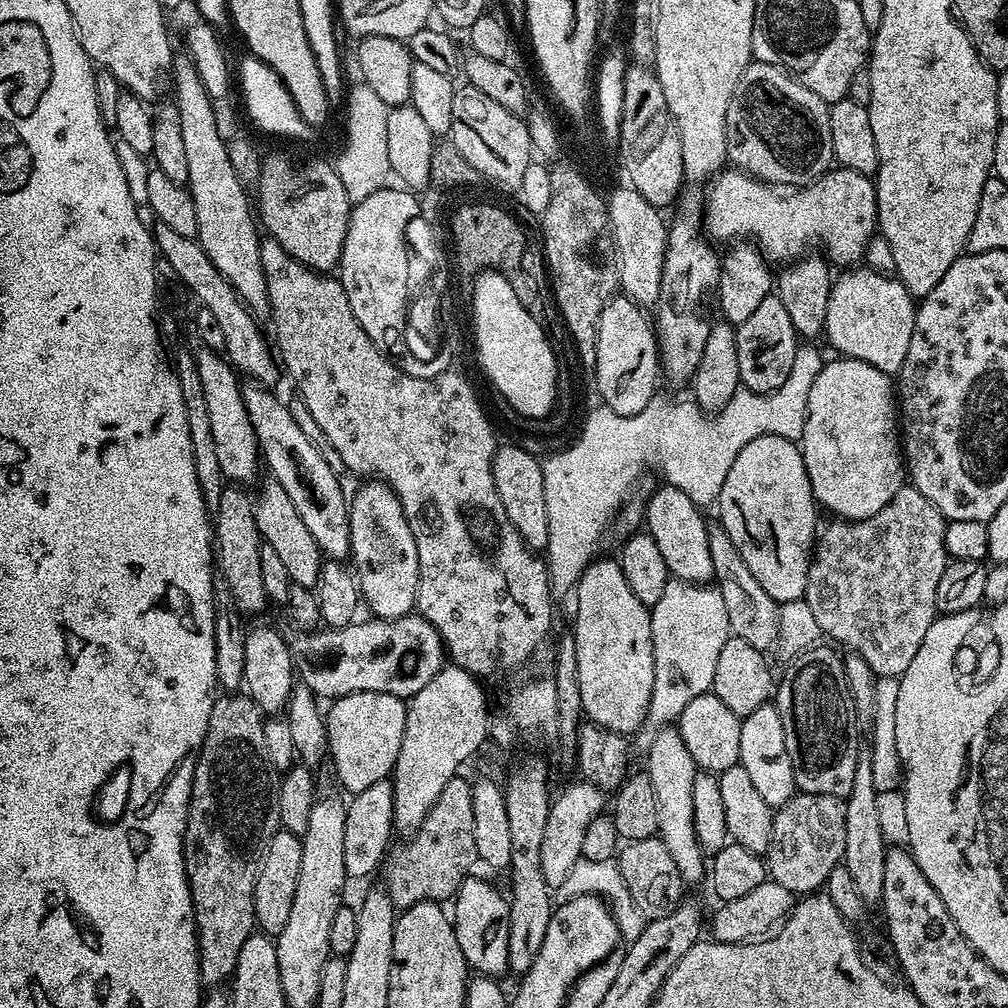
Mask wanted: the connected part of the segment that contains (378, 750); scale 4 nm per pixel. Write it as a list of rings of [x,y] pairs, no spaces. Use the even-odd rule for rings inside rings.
[[[355,692],[349,696],[341,696],[339,700],[331,701],[326,712],[328,725],[328,756],[330,764],[336,767],[336,776],[348,794],[355,794],[374,786],[374,782],[389,779],[392,769],[396,766],[398,750],[402,746],[402,734],[406,730],[405,701],[394,694],[385,692]]]

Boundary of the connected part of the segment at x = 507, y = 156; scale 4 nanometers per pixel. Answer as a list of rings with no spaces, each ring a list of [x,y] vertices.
[[[471,86],[457,87],[454,94],[450,141],[462,157],[466,158],[466,162],[480,172],[481,177],[488,179],[489,176],[490,179],[497,180],[500,184],[518,186],[522,182],[522,174],[526,174],[526,166],[534,163],[534,151],[525,121],[517,113],[506,110],[506,106],[498,106],[494,98],[486,98],[482,90]]]

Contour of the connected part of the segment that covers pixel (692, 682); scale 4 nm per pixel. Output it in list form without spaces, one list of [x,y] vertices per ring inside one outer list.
[[[669,579],[662,598],[650,608],[650,634],[654,650],[654,690],[650,694],[644,724],[634,733],[634,744],[640,750],[654,746],[654,738],[671,722],[679,721],[682,710],[698,694],[709,691],[714,682],[718,654],[733,635],[722,594],[716,586],[691,584]]]

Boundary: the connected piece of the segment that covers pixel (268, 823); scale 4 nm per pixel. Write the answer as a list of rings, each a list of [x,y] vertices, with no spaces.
[[[220,694],[212,701],[210,710],[210,722],[206,730],[204,744],[196,758],[196,769],[192,779],[192,797],[188,803],[188,821],[184,831],[184,869],[188,875],[188,885],[192,891],[192,909],[196,915],[196,948],[200,951],[200,979],[205,985],[220,986],[227,981],[236,970],[238,962],[238,950],[242,950],[242,942],[253,935],[257,927],[256,911],[254,910],[254,886],[257,884],[258,873],[262,870],[262,863],[266,859],[266,847],[270,838],[279,831],[280,815],[278,814],[277,790],[279,788],[279,771],[274,768],[271,758],[266,750],[266,738],[264,737],[265,713],[252,701],[247,694]]]

